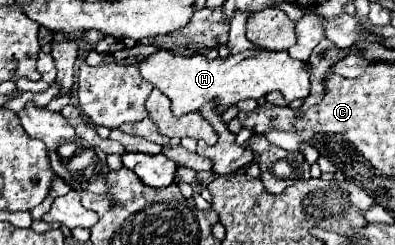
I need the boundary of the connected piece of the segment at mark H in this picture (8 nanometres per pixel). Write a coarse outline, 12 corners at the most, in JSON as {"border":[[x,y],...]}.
{"border":[[161,50],[143,78],[175,116],[231,106],[273,90],[287,102],[311,90],[289,52],[207,58]]}

